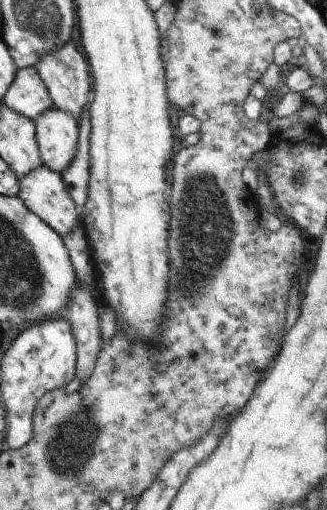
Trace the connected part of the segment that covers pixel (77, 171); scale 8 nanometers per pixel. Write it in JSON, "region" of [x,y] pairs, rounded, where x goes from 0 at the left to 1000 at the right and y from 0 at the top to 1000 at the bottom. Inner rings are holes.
{"region":[[[275,202],[248,225],[239,241],[239,280],[229,312],[217,327],[205,327],[183,347],[202,365],[202,375],[217,382],[217,390],[248,408],[266,394],[272,357],[272,265],[278,261]]]}

